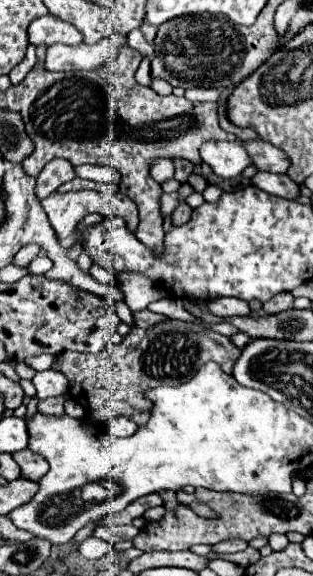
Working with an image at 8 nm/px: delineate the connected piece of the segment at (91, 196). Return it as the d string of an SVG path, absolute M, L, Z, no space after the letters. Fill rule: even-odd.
M55 191L49 197L41 199L41 205L59 241L65 241L67 237L71 237L75 227L87 213L103 211L105 203L107 203L105 195L97 191L71 191L71 193Z

